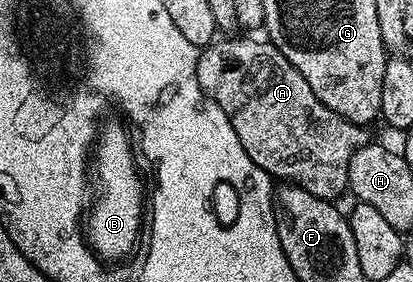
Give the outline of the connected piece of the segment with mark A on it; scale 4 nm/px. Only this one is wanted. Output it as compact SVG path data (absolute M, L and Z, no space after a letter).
M221 39L210 44L208 48L200 49L197 57L197 77L199 78L199 86L205 92L206 97L216 102L219 110L223 110L223 114L227 114L231 126L235 126L235 134L239 134L239 142L243 142L243 150L247 150L247 158L251 158L251 162L255 162L255 166L259 166L274 181L295 183L307 194L313 194L315 198L336 201L337 196L346 195L349 186L351 158L355 154L355 150L359 150L365 144L370 143L370 129L360 124L353 124L347 118L335 114L335 110L323 106L323 102L319 102L319 98L315 98L315 90L311 90L311 86L307 86L307 78L303 78L303 74L299 74L299 70L295 70L295 66L291 66L291 62L287 62L287 58L283 58L283 54L274 44L268 43L264 39L261 39L262 41Z

